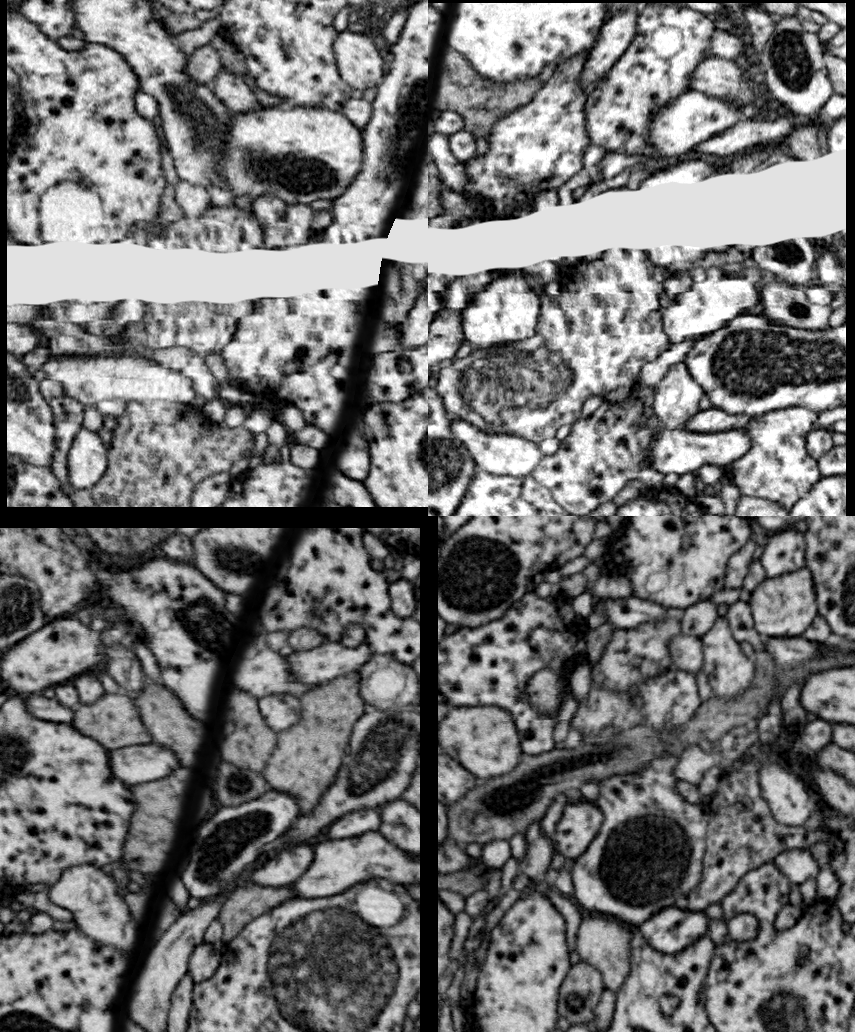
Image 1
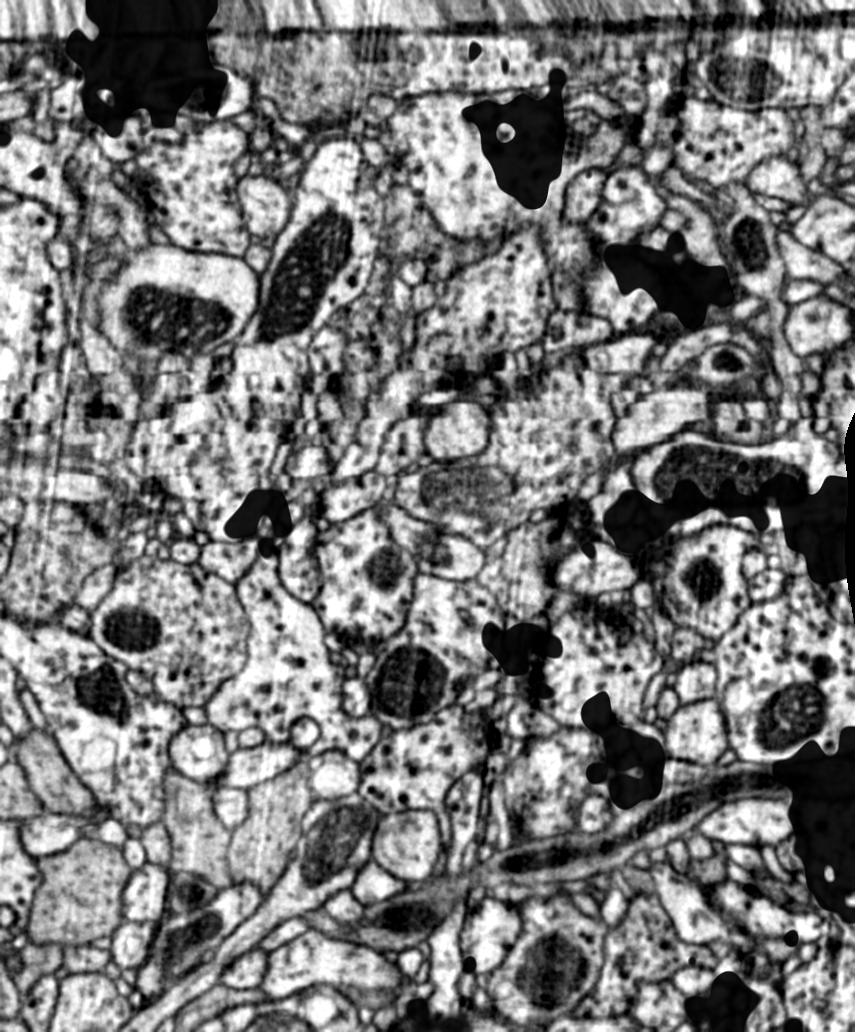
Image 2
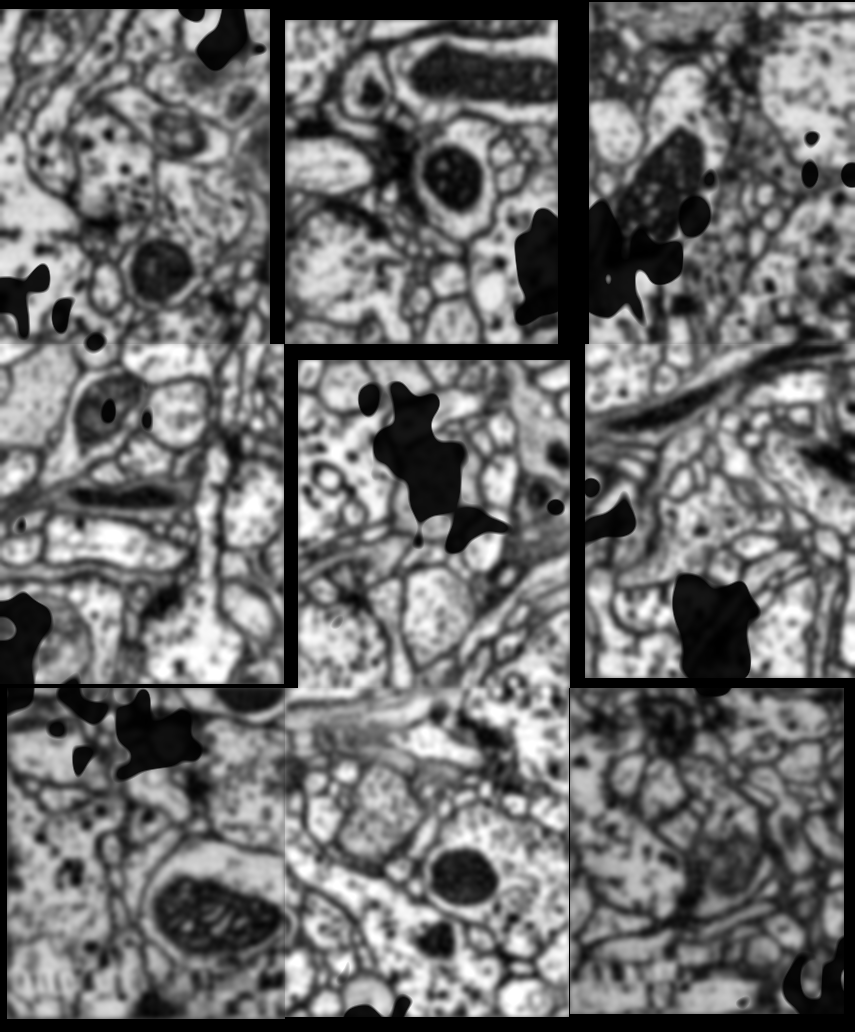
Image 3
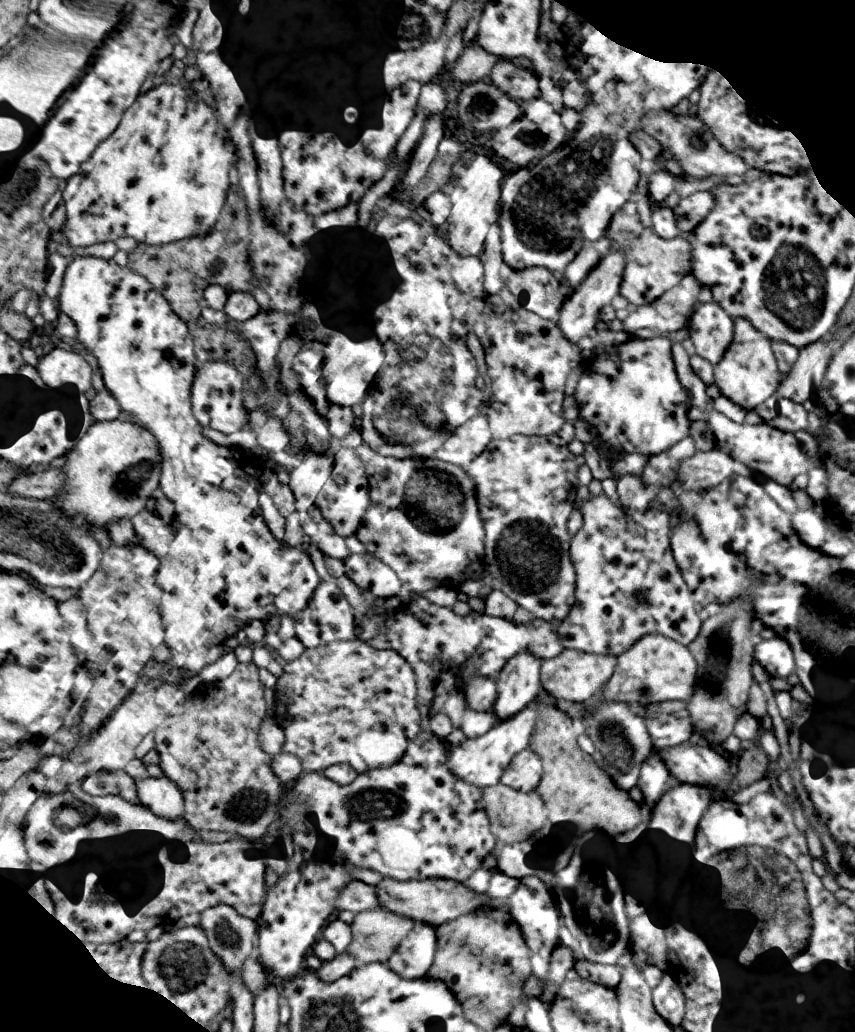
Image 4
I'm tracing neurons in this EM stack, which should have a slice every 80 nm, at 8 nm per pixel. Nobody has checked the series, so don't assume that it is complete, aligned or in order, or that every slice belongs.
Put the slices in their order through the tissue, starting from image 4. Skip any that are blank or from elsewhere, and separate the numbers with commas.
4, 1, 2, 3

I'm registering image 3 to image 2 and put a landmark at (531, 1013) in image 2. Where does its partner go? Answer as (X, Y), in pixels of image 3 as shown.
(598, 581)

